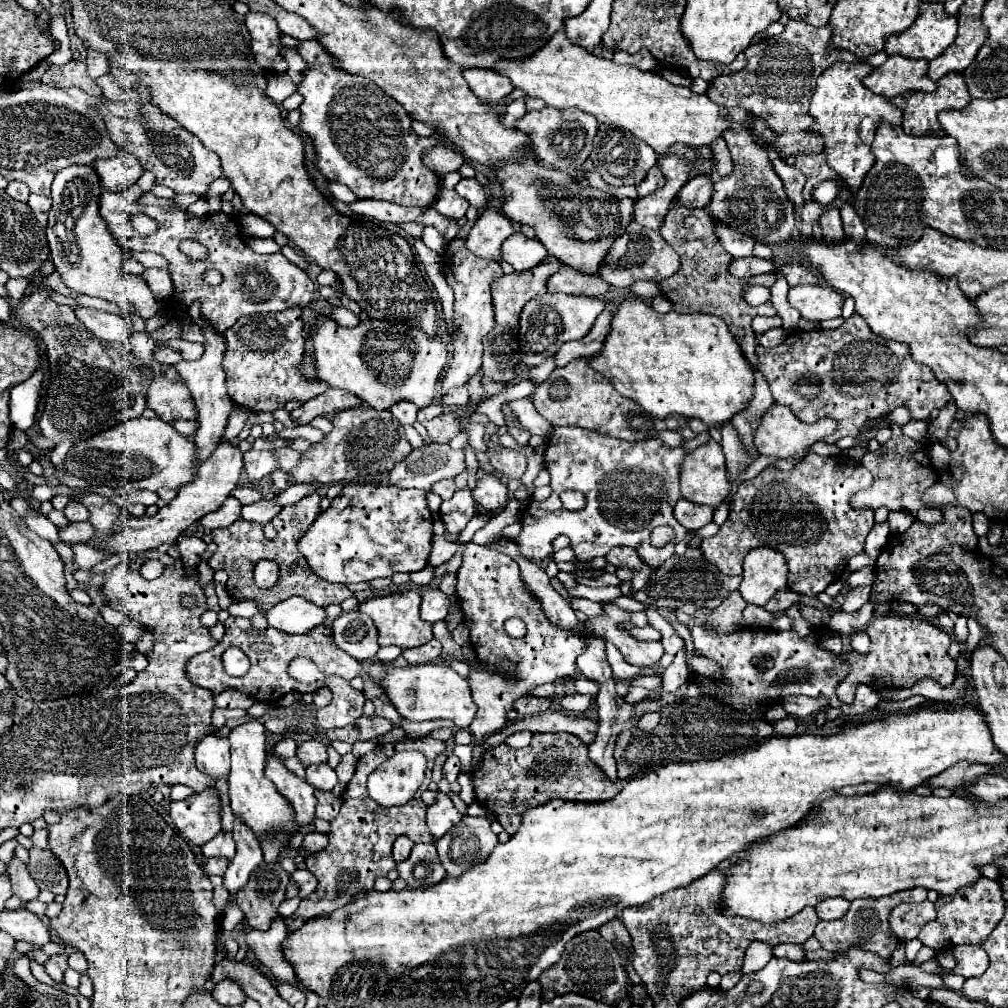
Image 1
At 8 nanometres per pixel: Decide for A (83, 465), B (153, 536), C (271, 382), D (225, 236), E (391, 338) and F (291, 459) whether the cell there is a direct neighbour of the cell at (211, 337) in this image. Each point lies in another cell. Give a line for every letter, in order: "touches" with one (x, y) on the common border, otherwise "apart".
A: touches (195, 452)
B: touches (211, 454)
C: touches (224, 371)
D: touches (212, 324)
E: apart
F: apart

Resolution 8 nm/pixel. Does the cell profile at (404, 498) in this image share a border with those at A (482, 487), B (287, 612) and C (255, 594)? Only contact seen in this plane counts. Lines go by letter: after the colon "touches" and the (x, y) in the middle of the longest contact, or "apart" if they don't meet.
A: apart
B: apart
C: touches (307, 560)

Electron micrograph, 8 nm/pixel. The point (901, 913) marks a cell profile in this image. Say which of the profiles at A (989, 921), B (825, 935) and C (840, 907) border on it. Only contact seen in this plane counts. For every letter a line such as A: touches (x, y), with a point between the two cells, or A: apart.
A: touches (930, 921)
B: touches (891, 912)
C: apart

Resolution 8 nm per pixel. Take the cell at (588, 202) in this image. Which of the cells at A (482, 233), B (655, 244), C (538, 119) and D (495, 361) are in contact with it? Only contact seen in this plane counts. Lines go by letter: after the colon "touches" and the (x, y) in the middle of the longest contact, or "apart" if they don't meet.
A: touches (505, 215)
B: touches (611, 246)
C: touches (548, 165)
D: touches (557, 259)

